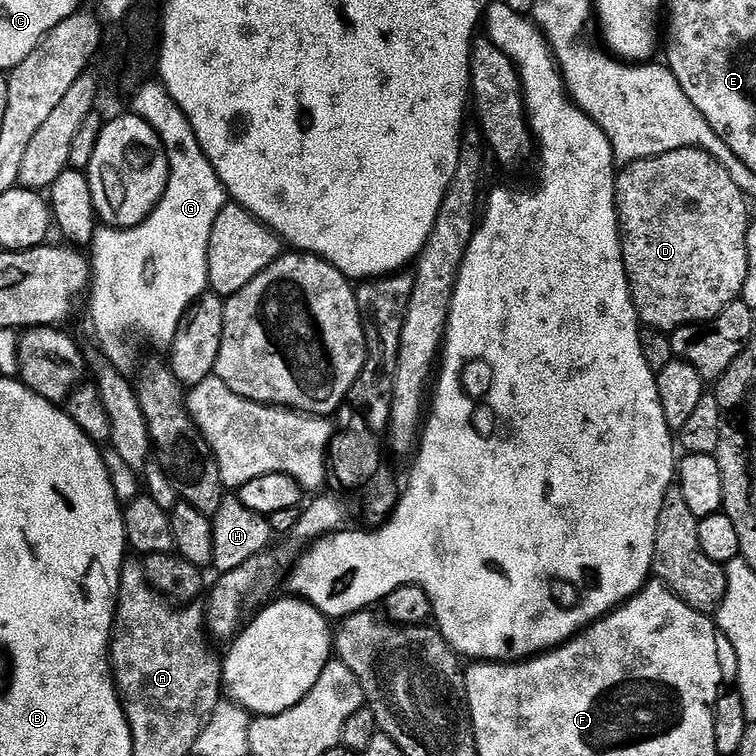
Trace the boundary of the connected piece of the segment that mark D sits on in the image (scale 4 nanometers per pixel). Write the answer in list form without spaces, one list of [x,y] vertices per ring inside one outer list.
[[[679,148],[654,158],[634,160],[625,167],[628,169],[625,172],[621,171],[616,178],[616,210],[621,227],[620,238],[624,273],[628,276],[628,290],[632,294],[632,305],[636,308],[636,315],[641,325],[652,330],[675,330],[685,326],[696,326],[701,322],[715,321],[725,308],[735,305],[741,299],[744,279],[748,277],[748,250],[744,246],[750,223],[748,204],[744,201],[739,186],[732,181],[731,174],[718,161],[711,160],[704,152],[707,151],[700,148]]]

